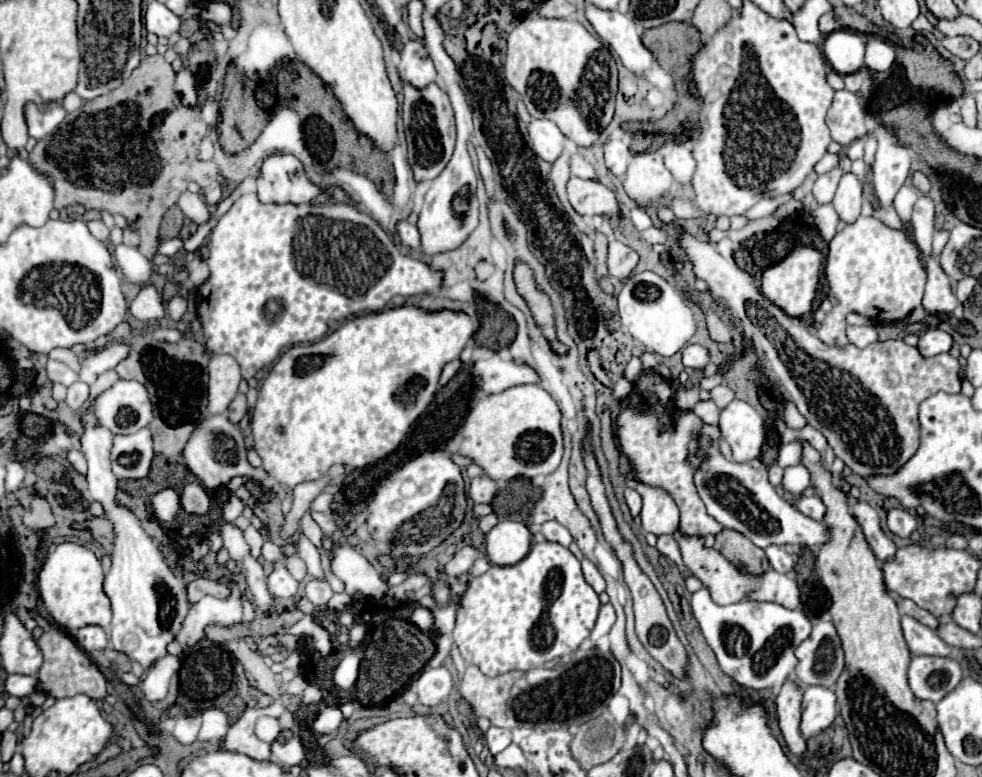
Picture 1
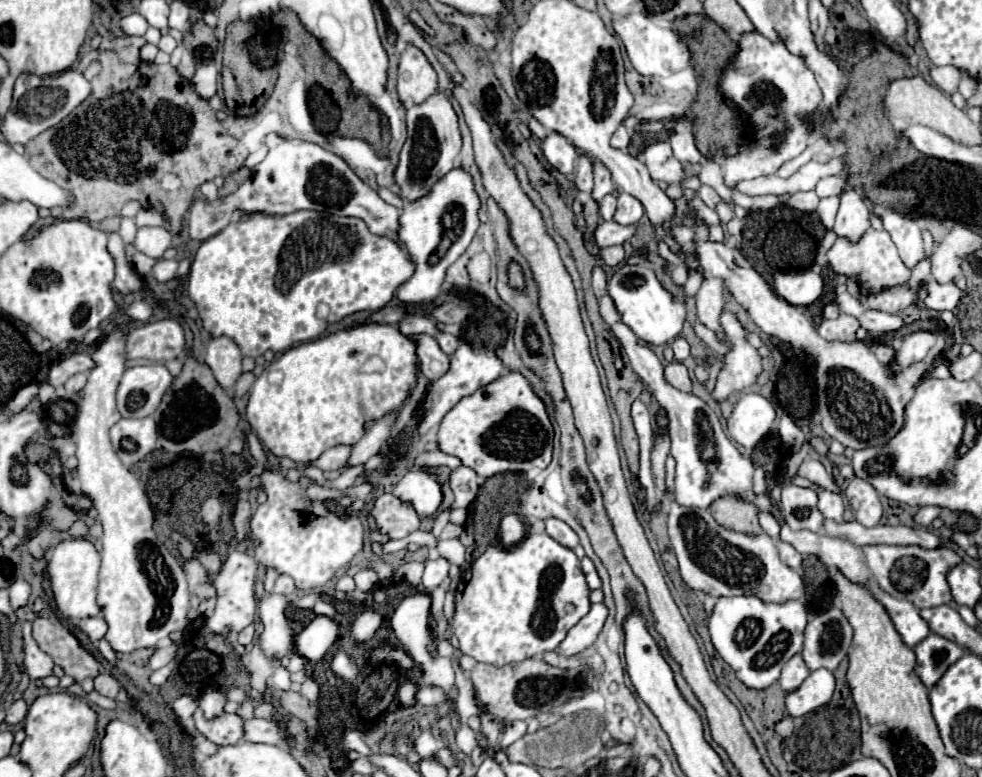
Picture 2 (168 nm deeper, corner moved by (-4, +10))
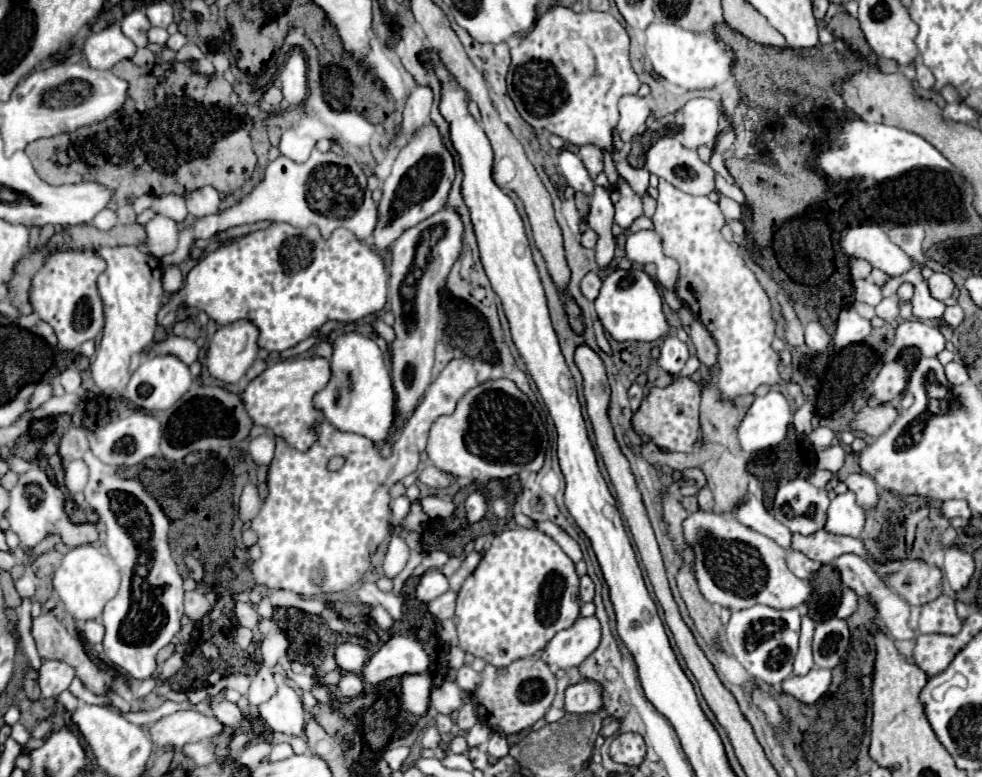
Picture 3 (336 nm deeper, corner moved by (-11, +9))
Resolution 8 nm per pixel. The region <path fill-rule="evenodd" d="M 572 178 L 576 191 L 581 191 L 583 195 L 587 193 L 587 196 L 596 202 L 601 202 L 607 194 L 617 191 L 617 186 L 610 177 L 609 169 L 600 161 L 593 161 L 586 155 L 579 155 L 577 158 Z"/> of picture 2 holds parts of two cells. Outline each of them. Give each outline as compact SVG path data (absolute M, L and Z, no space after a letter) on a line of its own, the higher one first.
M579 155L577 158L576 169L572 177L576 191L579 190L583 195L590 196L594 189L593 160L586 155Z
M593 161L593 175L594 175L594 189L590 195L590 199L601 202L603 197L607 194L615 193L617 186L613 182L613 178L610 177L609 169L600 161Z

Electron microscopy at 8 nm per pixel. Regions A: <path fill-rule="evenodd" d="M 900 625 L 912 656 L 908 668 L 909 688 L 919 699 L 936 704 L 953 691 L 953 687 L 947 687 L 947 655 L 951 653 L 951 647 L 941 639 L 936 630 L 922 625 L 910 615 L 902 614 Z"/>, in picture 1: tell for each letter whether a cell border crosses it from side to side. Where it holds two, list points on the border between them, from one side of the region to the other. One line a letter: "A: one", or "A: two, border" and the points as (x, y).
A: two, border (912, 656), (930, 654), (946, 657)

